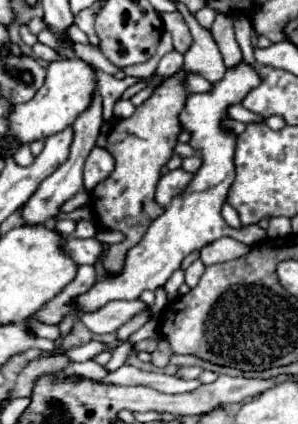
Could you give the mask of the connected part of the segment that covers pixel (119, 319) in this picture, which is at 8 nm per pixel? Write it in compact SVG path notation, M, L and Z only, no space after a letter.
M114 300L98 308L96 312L84 312L82 322L86 328L90 328L96 334L116 332L122 324L126 324L132 316L136 316L140 310L148 308L142 300Z

